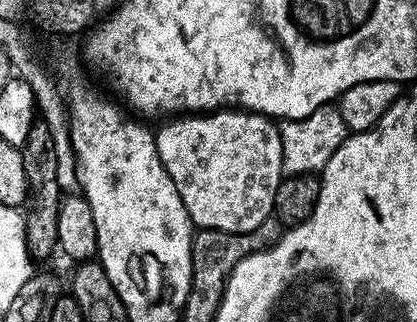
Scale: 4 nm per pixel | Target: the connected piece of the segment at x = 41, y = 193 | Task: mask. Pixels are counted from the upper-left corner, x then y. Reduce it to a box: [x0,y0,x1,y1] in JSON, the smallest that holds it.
[21,121,61,261]

